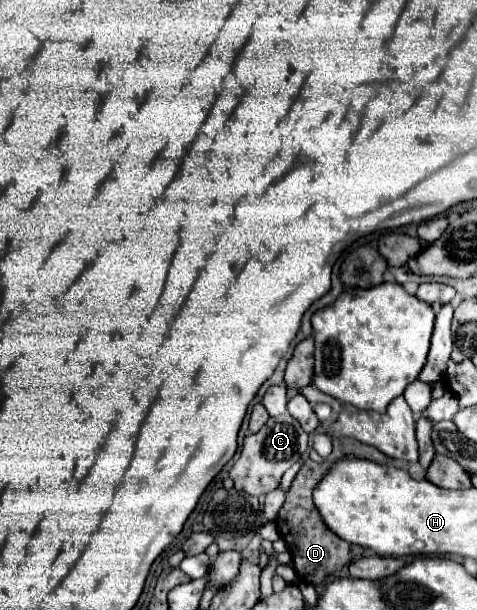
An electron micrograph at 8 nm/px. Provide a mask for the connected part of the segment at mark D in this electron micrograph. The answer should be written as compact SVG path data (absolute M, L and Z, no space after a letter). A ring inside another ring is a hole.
M339 438L333 440L333 452L329 454L329 458L325 458L323 464L317 464L317 466L301 466L301 470L297 472L287 496L285 496L285 502L279 510L279 516L277 516L277 526L279 526L279 532L281 532L281 538L287 540L289 544L289 550L293 554L293 564L295 564L295 570L299 574L299 580L305 582L305 584L313 584L313 586L319 586L325 582L325 578L337 570L341 570L345 564L349 564L355 556L361 554L361 548L359 546L353 546L349 542L343 542L341 538L335 538L335 534L323 524L313 500L311 500L311 494L313 494L313 488L319 484L319 480L325 476L325 472L333 466L333 462L341 456L357 456L357 458L365 458L365 460L373 460L377 464L387 464L389 458L383 456L383 452L379 452L377 448L373 446L367 446L363 442L357 442L353 438L347 438L347 442L341 442Z

